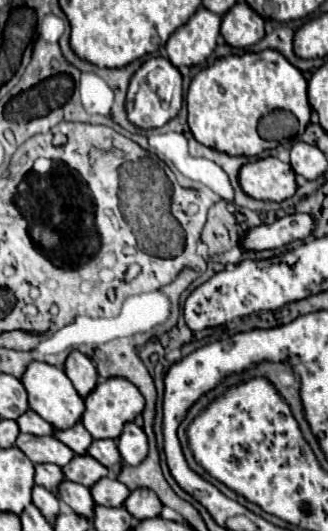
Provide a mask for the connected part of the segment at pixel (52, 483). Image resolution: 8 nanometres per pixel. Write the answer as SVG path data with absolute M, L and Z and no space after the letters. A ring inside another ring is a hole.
M38 463L38 465L34 465L34 469L36 469L36 477L34 477L36 483L50 489L52 493L56 493L58 483L64 479L62 469L52 463Z

